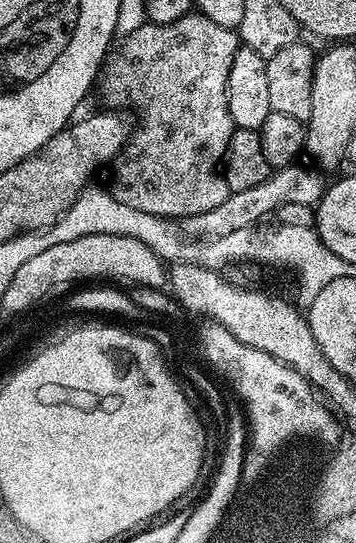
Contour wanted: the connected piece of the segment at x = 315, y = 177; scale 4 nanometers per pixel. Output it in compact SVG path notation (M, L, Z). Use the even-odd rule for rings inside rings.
M301 162L291 163L289 167L279 167L271 172L260 185L254 185L252 189L240 189L231 191L222 204L216 205L216 209L208 209L208 213L196 213L192 217L184 217L180 221L180 230L183 235L192 239L215 239L224 237L224 233L236 233L236 229L244 229L261 224L261 219L268 215L273 216L278 208L287 204L303 204L314 207L318 200L322 198L322 192L326 190L327 180L322 180L323 172L313 166L302 167Z

